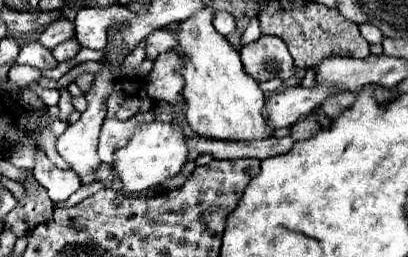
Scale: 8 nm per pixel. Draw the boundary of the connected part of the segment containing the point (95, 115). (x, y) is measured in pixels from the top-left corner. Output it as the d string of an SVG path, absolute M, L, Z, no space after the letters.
M112 49L104 61L106 65L96 73L94 77L94 85L90 89L90 93L86 93L86 99L88 99L88 109L82 113L82 117L74 123L74 125L68 125L68 129L58 137L58 153L72 165L72 169L78 173L78 177L82 177L82 185L90 185L96 181L96 169L100 167L100 157L96 153L96 145L98 145L98 135L100 135L100 127L104 123L104 97L108 97L108 93L112 91L112 81L118 77L118 63L126 57L128 51L122 51L122 49Z

